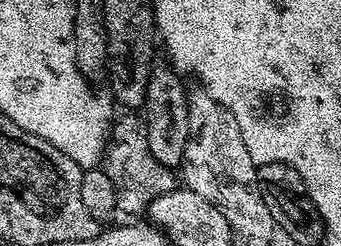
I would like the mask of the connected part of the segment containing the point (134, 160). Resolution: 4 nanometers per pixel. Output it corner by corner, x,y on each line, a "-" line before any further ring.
123,113
123,116
116,118
112,122
107,140
107,149
105,152
105,170
109,175
110,181
113,181
113,189
116,193
116,205
120,212
127,214
124,216
135,217
138,211
146,212
150,208
153,201
157,201
157,197
161,197
165,193
173,191
177,187
177,175
174,170
165,165
161,165
161,161
157,161
157,157
153,157
153,153
149,153
149,137
147,136
147,125
142,118
135,113

